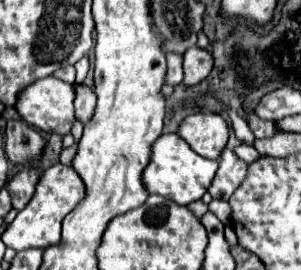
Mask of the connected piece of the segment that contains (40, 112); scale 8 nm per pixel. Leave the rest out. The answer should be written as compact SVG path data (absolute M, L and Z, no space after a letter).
M48 76L20 92L16 110L30 126L64 136L74 124L74 94L72 84Z

